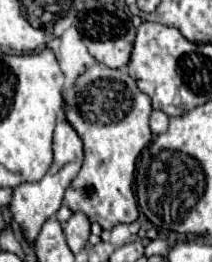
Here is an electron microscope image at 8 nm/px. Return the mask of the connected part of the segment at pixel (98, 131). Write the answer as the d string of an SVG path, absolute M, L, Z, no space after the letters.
M103 63L87 67L63 91L63 117L83 141L85 159L81 171L65 191L65 205L77 213L85 213L89 221L111 231L119 223L133 223L139 215L131 189L135 161L151 143L149 129L151 99L139 91L127 69L109 69Z

